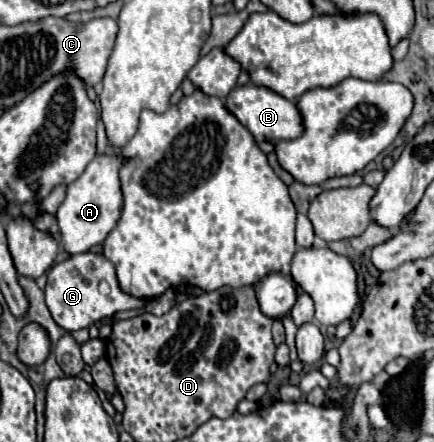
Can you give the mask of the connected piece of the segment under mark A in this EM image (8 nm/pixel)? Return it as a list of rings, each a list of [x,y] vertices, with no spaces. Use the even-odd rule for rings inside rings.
[[[96,156],[84,174],[68,186],[68,194],[58,208],[56,220],[60,228],[60,244],[68,254],[82,254],[90,248],[102,244],[120,218],[122,208],[122,190],[118,180],[118,170],[122,160],[114,156]]]

